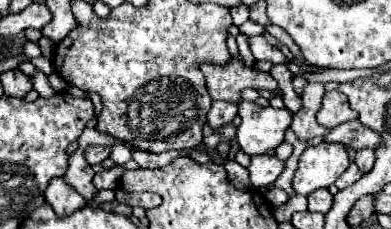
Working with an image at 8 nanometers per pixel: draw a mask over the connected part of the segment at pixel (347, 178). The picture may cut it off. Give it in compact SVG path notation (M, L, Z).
M351 162L351 164L349 164L349 168L347 168L347 170L345 170L345 172L343 172L339 178L337 178L335 186L337 186L339 190L343 190L343 188L351 186L353 182L357 182L361 176L363 176L363 172L361 172L361 170L359 170L359 168L357 168L357 166Z

